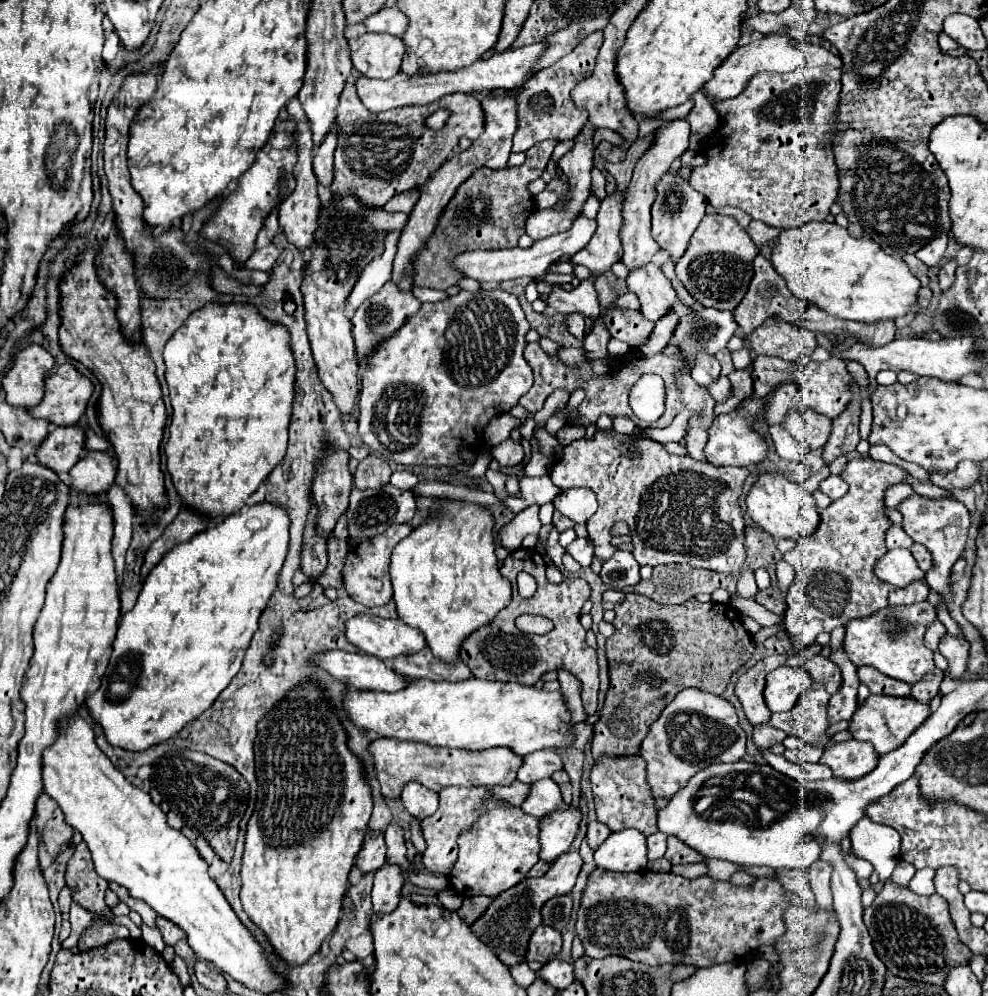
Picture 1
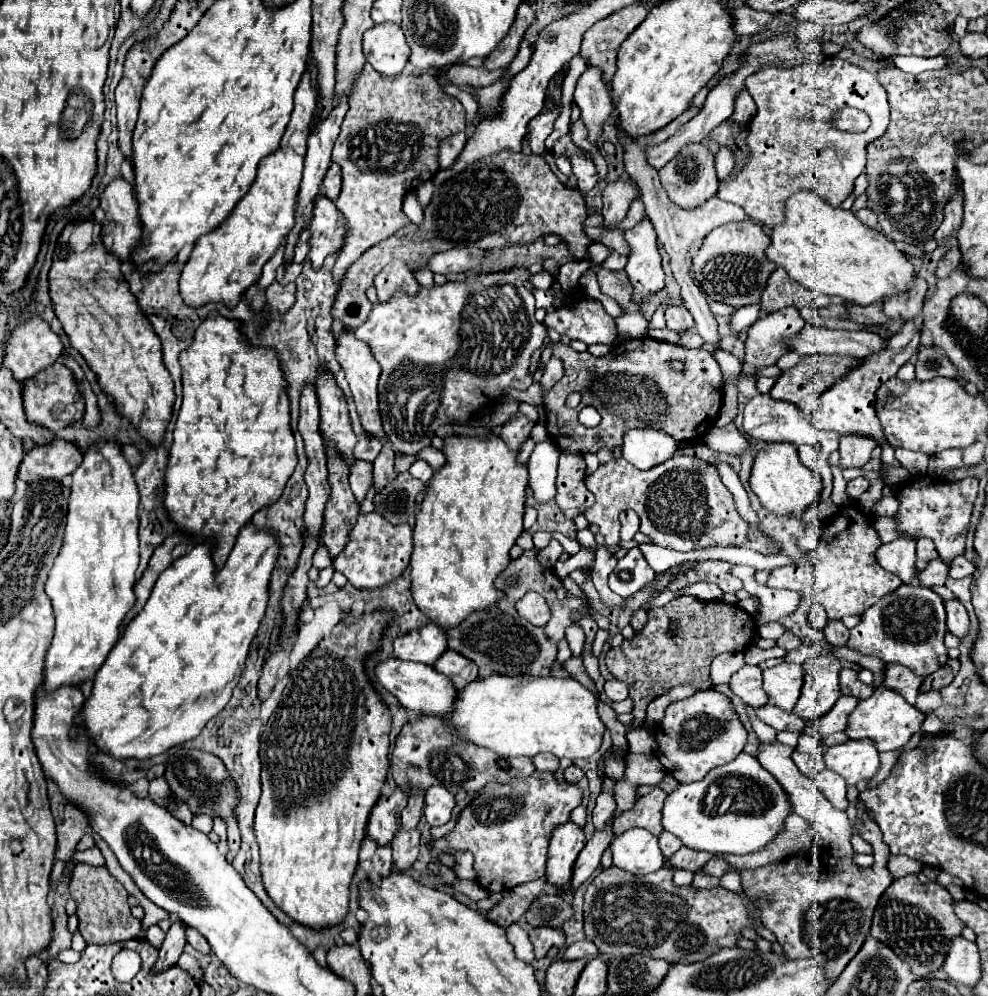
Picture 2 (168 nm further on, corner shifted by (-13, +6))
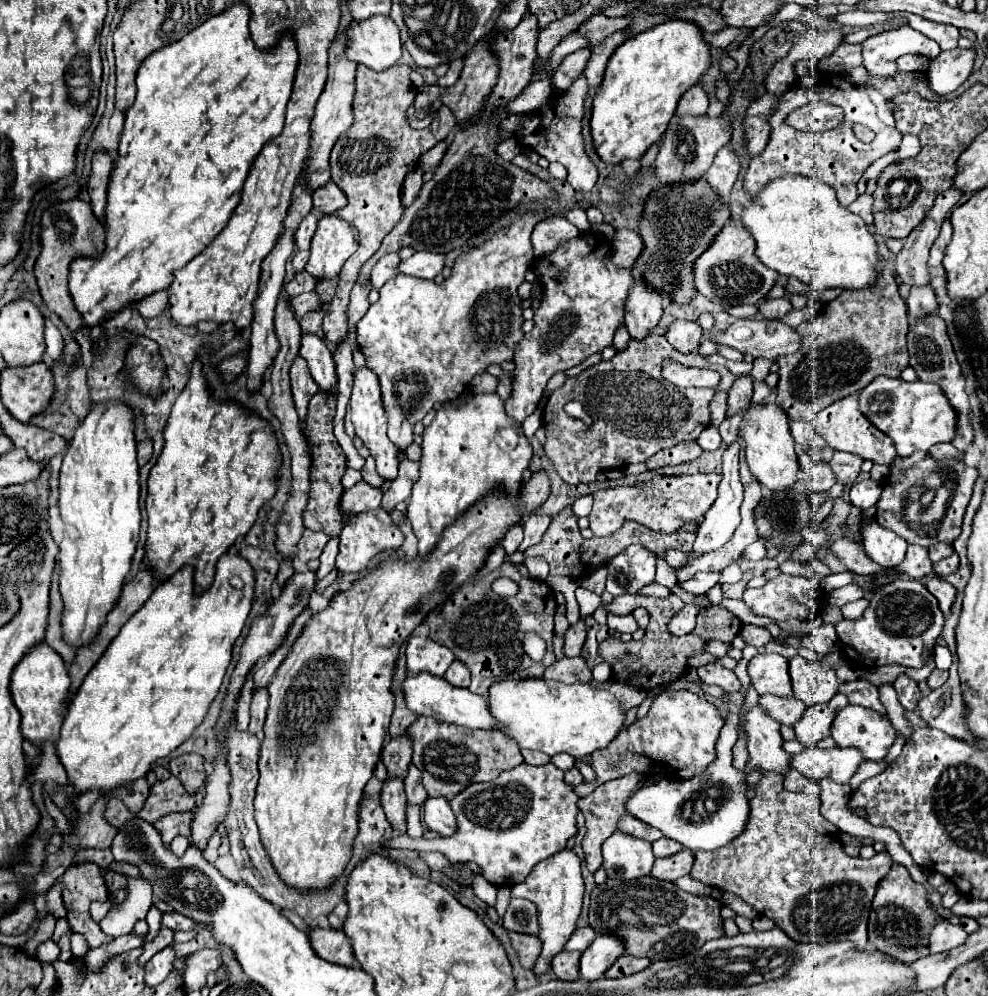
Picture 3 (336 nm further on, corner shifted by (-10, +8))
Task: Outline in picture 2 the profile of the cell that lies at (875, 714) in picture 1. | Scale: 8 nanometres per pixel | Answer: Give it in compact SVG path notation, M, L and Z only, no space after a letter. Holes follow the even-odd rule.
M880 686L874 690L874 694L868 700L858 702L856 710L848 716L846 734L848 734L848 740L864 740L864 738L874 740L878 752L890 752L890 750L902 748L910 740L910 736L920 730L922 722L924 722L924 714L920 710L910 706L894 690Z

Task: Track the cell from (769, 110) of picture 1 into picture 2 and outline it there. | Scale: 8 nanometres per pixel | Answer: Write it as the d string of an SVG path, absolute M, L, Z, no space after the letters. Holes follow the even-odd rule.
M834 56L822 64L800 64L790 70L764 66L746 78L746 90L752 94L758 114L750 122L750 160L734 180L720 184L718 198L738 204L744 212L766 226L780 224L784 202L800 190L816 190L832 206L840 206L854 190L854 180L866 166L866 146L886 134L890 114L886 90L870 72ZM852 106L864 110L872 126L864 134L832 130L828 122L808 124L804 116L822 112L830 118L834 110Z

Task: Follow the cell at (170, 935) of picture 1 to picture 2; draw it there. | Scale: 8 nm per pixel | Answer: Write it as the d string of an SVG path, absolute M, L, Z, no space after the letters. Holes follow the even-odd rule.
M174 920L172 928L166 932L166 940L164 940L164 944L160 948L160 956L158 956L156 964L154 964L154 974L174 966L178 962L182 950L184 950L184 944L186 944L184 928L182 928L182 924L178 920Z

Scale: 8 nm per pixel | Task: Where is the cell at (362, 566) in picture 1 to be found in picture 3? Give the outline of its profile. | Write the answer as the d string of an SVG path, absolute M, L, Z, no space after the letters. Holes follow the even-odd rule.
M377 508L377 510L369 510L369 512L361 512L361 514L353 514L349 516L349 520L345 522L345 528L339 536L339 554L337 554L337 570L347 572L347 574L357 574L367 570L369 562L385 552L385 550L397 550L405 540L405 534L401 532L401 528L391 520L391 516Z

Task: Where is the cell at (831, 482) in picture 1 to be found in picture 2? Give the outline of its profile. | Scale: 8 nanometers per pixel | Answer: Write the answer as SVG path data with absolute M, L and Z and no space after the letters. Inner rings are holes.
M860 476L860 478L852 480L852 482L848 482L848 496L858 498L860 494L864 494L868 490L868 486L870 486L870 482L864 476Z

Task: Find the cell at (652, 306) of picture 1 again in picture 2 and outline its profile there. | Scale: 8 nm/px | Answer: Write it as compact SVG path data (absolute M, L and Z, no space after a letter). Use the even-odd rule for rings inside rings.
M672 306L666 310L666 328L674 332L686 332L694 328L694 318L684 306Z

